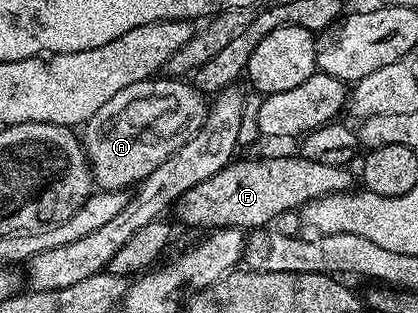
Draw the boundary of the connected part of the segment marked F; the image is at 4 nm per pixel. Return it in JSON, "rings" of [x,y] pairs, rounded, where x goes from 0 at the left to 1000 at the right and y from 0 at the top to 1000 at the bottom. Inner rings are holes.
{"rings":[[[701,495],[701,502],[622,502],[615,514],[557,511],[522,559],[455,597],[416,652],[421,693],[431,706],[452,706],[459,719],[533,722],[538,732],[579,732],[600,738],[658,709],[667,681],[715,671],[734,642],[773,629],[778,617],[811,613],[825,591],[823,569],[835,543],[823,534],[780,534],[742,508]]]}

